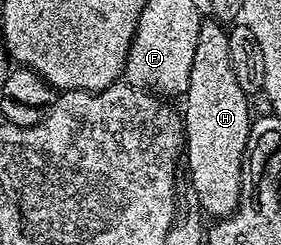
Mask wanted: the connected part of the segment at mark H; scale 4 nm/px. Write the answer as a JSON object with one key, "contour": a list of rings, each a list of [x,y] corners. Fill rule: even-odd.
{"contour":[[[203,21],[196,41],[191,80],[184,95],[184,166],[190,169],[190,186],[198,197],[201,213],[211,214],[214,220],[229,218],[238,209],[242,198],[242,167],[252,125],[251,99],[236,84],[229,39],[223,23]]]}

